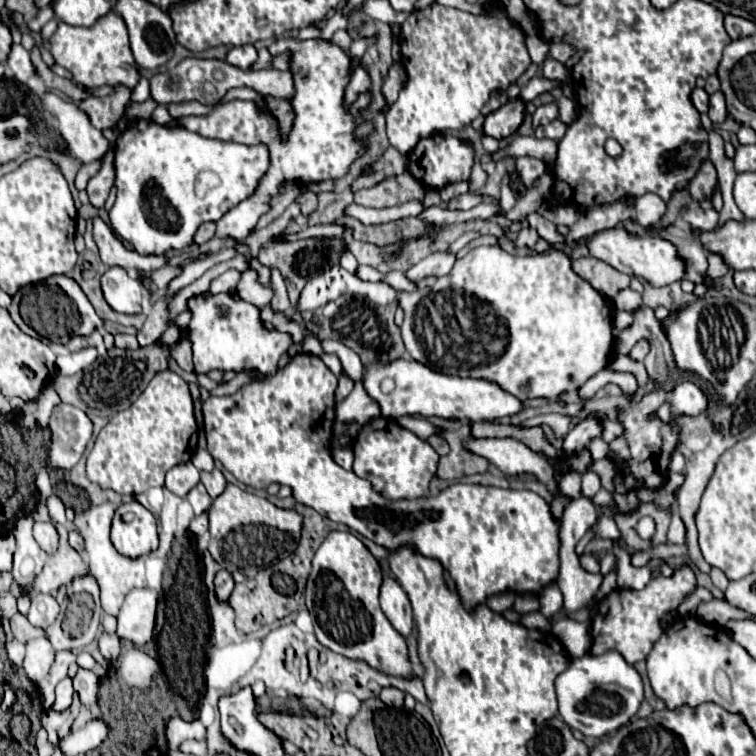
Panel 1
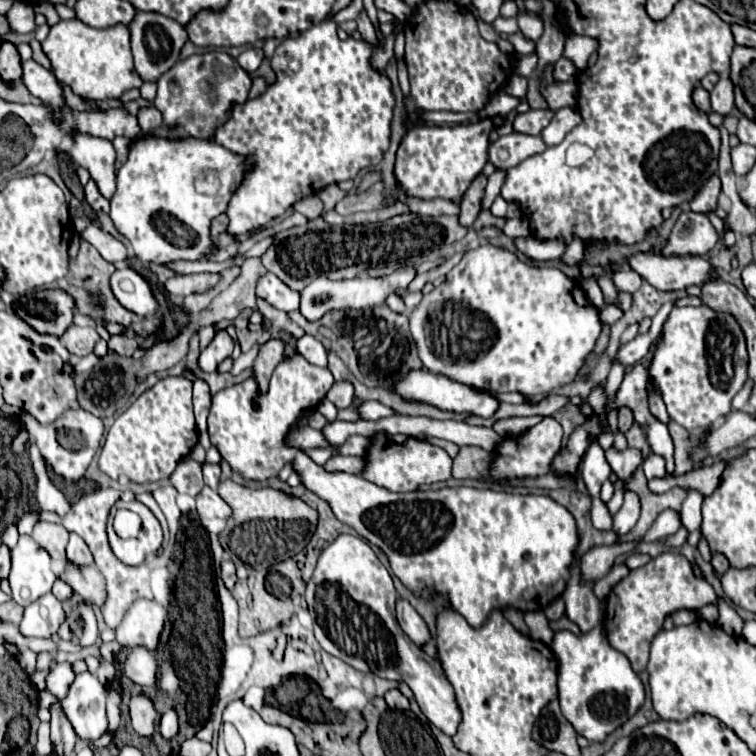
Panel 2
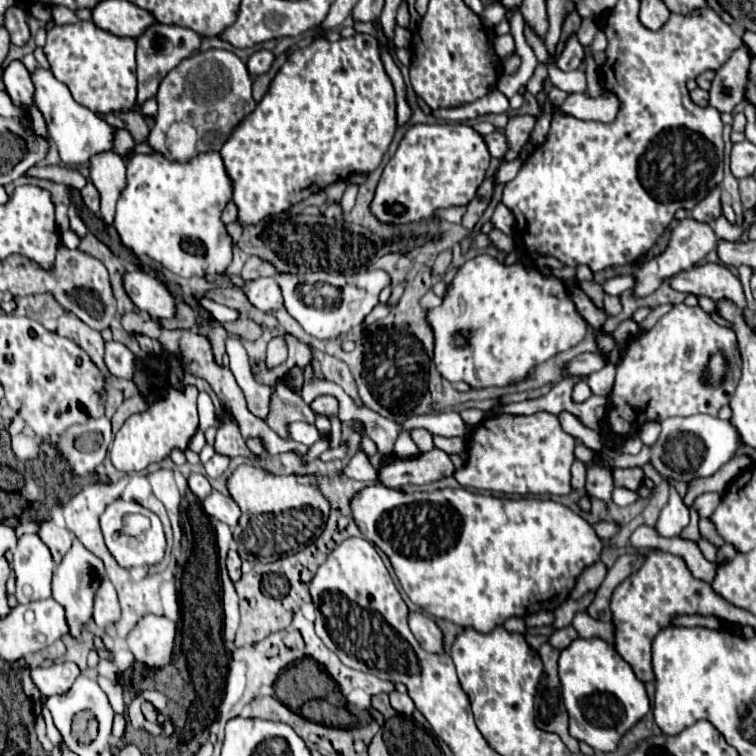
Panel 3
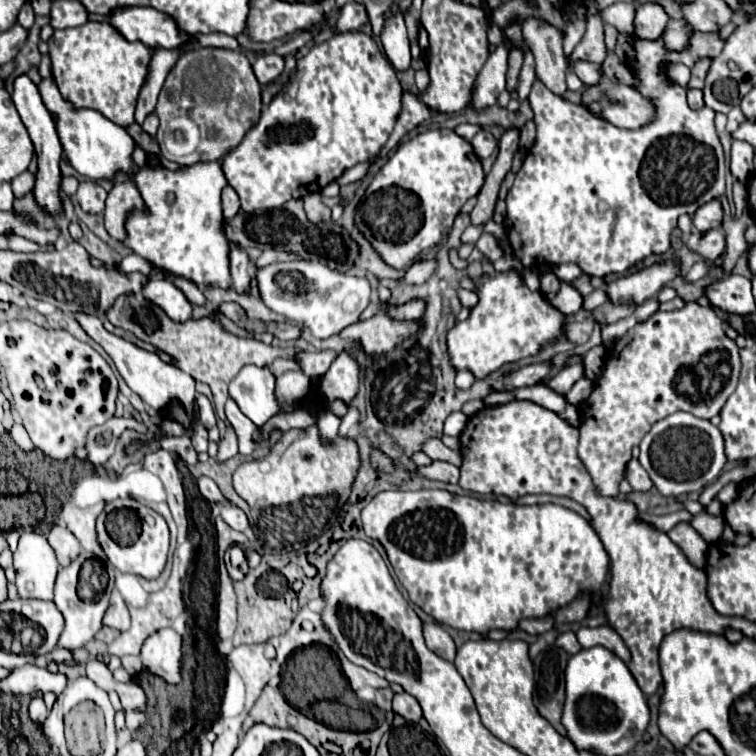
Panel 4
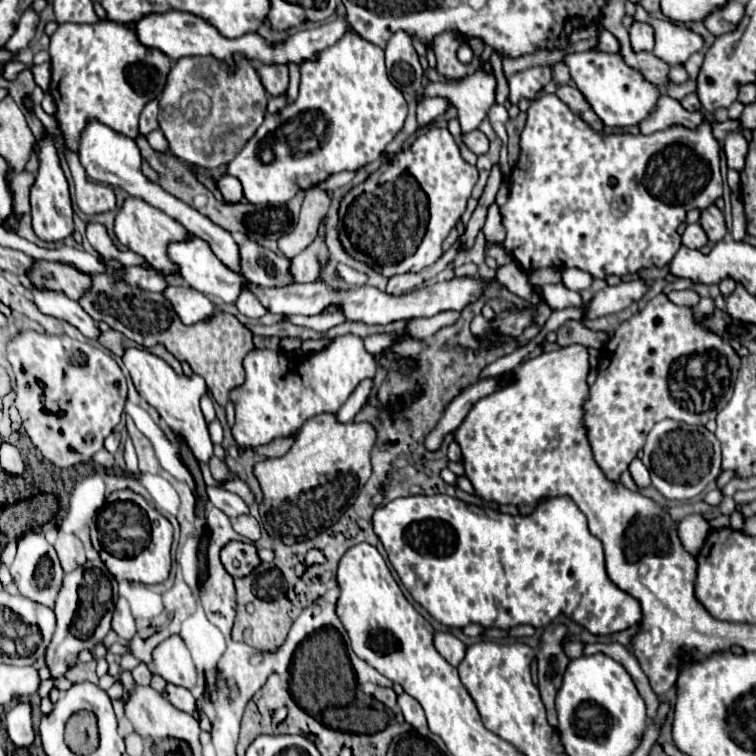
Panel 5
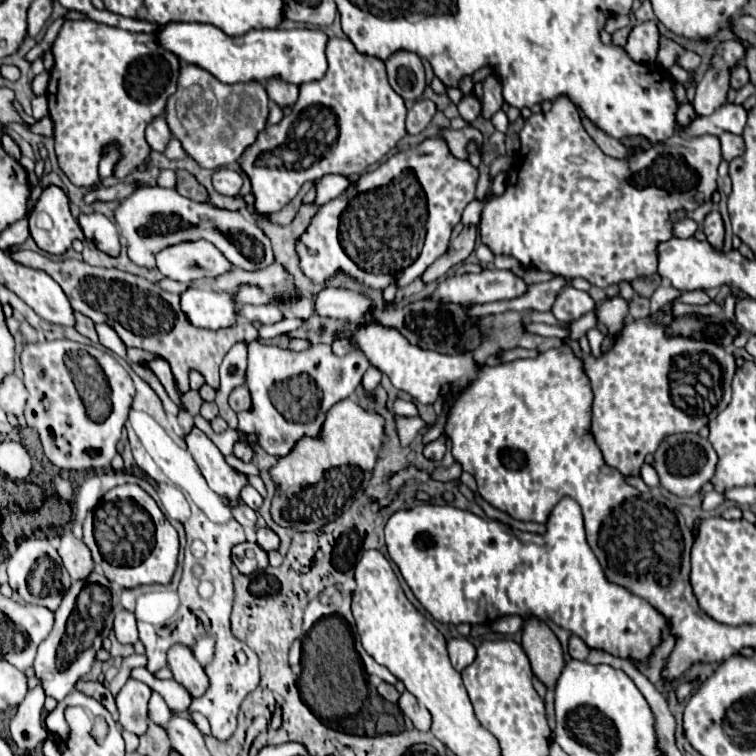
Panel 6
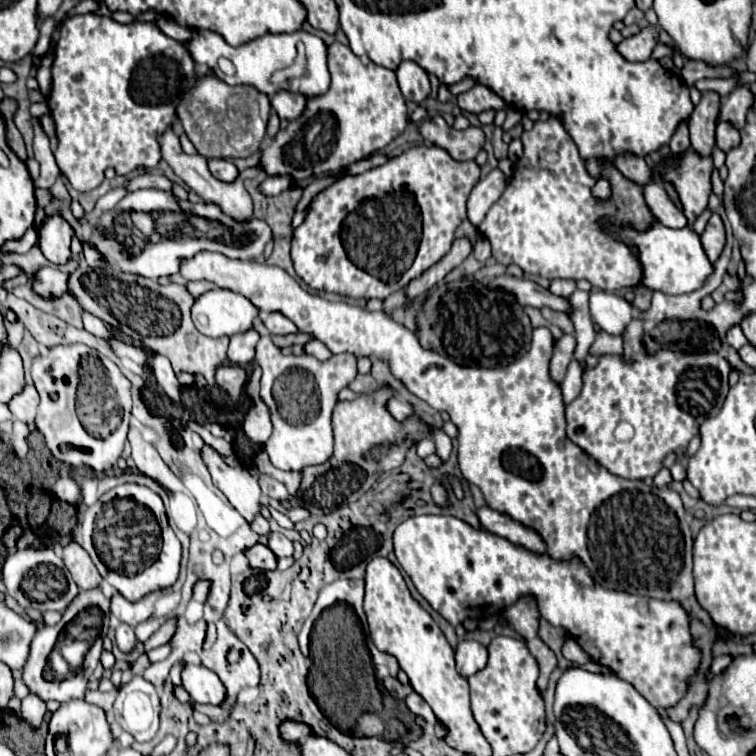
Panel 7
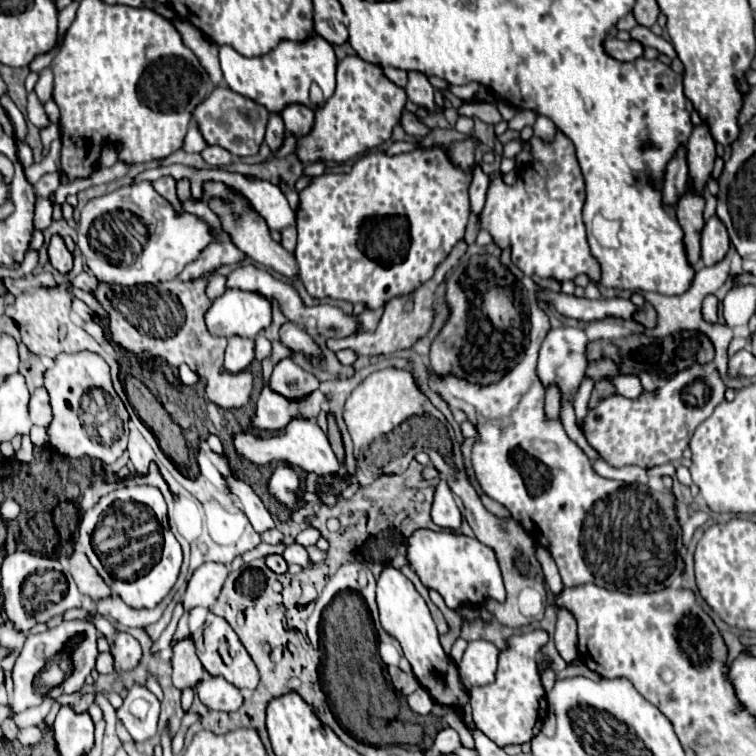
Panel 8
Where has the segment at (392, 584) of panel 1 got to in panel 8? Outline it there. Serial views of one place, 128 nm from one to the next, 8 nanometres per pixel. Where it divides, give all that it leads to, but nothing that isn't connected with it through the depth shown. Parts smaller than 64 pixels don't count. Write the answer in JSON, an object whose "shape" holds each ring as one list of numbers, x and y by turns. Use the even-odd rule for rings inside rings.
{"shape":[[486,640,468,642,468,648,460,662,460,680,470,690,472,686,486,686,494,682,494,670,498,664,498,648]]}

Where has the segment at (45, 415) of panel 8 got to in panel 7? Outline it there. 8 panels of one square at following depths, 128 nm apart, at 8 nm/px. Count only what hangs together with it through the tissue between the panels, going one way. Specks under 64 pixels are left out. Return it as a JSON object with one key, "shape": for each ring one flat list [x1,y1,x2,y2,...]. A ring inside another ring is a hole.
{"shape":[[24,384,24,388,8,402,8,408,14,414,14,418,18,418,26,424,32,424,36,408,38,408,38,392,34,390,34,386]]}

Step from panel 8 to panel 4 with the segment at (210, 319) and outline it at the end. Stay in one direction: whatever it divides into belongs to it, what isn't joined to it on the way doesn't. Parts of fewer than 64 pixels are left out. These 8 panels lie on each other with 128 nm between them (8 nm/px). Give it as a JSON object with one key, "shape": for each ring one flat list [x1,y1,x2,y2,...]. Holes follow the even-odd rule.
{"shape":[[148,278,142,286,142,296,152,304,160,306,168,318,176,322,186,322,192,312,192,304,186,300,182,290,164,278]]}

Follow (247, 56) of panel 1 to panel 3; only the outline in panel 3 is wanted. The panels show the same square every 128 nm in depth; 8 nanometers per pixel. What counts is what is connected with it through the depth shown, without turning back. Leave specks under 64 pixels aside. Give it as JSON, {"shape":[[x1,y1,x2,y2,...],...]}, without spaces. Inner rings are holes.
{"shape":[[256,50,250,58,248,58,248,62,246,62,246,68,248,68,248,72,250,72,250,76,254,78,254,76,260,76,260,74,264,74,264,72,268,72,268,68,272,66,272,62,274,62,274,54,270,52,270,50]]}

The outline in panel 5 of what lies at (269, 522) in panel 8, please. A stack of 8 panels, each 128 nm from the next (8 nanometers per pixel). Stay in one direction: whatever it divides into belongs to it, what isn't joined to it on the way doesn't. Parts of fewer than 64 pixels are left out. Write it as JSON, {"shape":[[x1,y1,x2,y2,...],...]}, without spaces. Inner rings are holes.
{"shape":[[126,348,126,352,122,354,122,362,130,372,130,378,138,390,138,394,158,410,160,418,164,424,168,424,176,434,180,434,186,444,190,446,190,450,194,452,196,460,200,462,208,462,212,456,212,440,208,434,208,426,206,420,202,416,200,410,200,396,206,394,206,382,202,376,198,374,176,374,162,358,150,354,144,348]]}

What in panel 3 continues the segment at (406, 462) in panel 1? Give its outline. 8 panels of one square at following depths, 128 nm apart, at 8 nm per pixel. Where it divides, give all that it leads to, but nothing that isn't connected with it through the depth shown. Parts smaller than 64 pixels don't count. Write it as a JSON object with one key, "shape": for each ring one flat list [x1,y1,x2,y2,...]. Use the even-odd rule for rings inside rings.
{"shape":[[434,448,430,452,422,452,416,458,392,456,382,464,378,478,386,488,402,488,402,486,432,484,452,474,454,474,454,464,450,456]]}

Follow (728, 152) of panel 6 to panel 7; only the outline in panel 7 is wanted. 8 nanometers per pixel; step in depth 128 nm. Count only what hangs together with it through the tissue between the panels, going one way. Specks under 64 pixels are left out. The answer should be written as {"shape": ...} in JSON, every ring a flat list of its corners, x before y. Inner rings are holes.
{"shape":[[720,122,718,128,716,128,716,146,718,146,720,150,728,152,728,150,736,148,738,142,740,142,740,132,734,130,730,124]]}

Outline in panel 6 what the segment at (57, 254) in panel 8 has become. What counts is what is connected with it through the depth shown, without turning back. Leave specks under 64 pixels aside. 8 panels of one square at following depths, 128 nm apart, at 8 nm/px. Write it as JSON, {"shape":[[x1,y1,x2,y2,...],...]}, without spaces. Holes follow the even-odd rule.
{"shape":[[46,186,30,214,30,234,40,250,62,254,72,246,72,240,86,238,70,214,70,200,58,186]]}

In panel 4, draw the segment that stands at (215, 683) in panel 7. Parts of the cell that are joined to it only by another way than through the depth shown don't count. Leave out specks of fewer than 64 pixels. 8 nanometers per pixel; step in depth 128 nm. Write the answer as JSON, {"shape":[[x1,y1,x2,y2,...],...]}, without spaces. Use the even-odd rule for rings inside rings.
{"shape":[[160,628,150,634,140,648,140,658,148,672,164,678,168,684,180,682,182,638,172,628]]}

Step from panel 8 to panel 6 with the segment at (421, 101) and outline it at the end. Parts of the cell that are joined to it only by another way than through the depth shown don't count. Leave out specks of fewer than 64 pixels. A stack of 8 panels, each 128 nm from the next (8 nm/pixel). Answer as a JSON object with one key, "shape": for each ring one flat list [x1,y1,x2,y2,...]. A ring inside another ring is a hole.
{"shape":[[398,50,386,60,386,70,390,86,394,88,396,94,400,94,404,100,422,98,422,92,426,88,426,78,418,54,408,50]]}

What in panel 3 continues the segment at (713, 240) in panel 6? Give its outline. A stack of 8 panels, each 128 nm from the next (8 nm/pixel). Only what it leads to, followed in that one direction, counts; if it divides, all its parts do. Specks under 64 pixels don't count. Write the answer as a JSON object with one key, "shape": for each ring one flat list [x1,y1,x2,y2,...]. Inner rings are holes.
{"shape":[[716,186,704,200,700,200,694,210,692,210,692,216,698,220,698,222,714,222,718,216,722,214,722,206,720,206,720,188]]}

